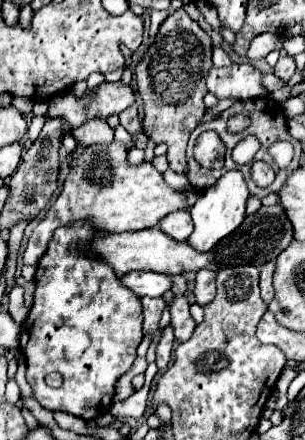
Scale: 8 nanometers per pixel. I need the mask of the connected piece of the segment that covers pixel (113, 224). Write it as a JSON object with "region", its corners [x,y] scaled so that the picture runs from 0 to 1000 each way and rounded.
{"region":[[[370,320],[364,330],[292,330],[266,352],[246,343],[220,357],[226,393],[207,416],[207,434],[167,466],[141,502],[115,516],[95,557],[75,580],[75,598],[121,602],[154,570],[154,552],[187,516],[239,511],[252,502],[292,502],[338,530],[462,525],[508,516],[541,489],[607,475],[607,443],[541,420],[534,398],[482,366],[462,375],[416,375],[416,330]]]}

